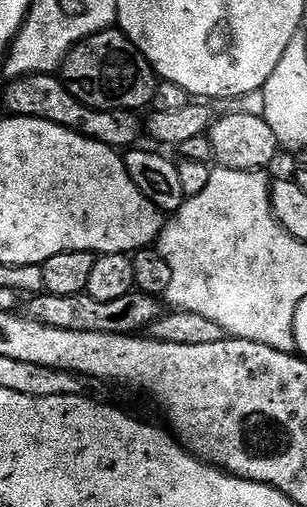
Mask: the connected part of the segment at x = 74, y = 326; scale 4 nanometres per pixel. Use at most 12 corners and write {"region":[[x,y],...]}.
{"region":[[140,291],[34,294],[29,319],[80,334],[132,336],[164,315]]}

